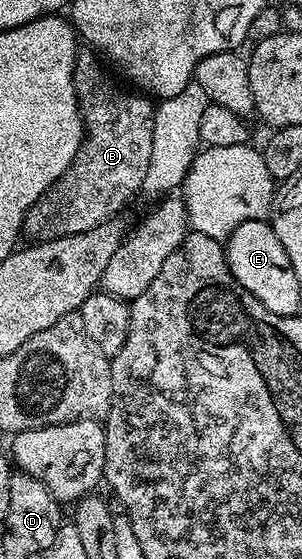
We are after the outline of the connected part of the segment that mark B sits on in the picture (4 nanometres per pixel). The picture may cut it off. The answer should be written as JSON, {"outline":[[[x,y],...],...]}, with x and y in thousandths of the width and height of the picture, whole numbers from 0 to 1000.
{"outline":[[[262,89],[245,118],[245,157],[278,222],[272,265],[232,301],[103,370],[73,397],[76,415],[89,422],[99,419],[103,429],[136,429],[156,415],[192,424],[278,417],[381,390],[391,376],[470,342],[490,288],[503,288],[503,224],[517,191],[480,168],[377,156],[374,145],[338,129],[334,116],[308,89]]]}

